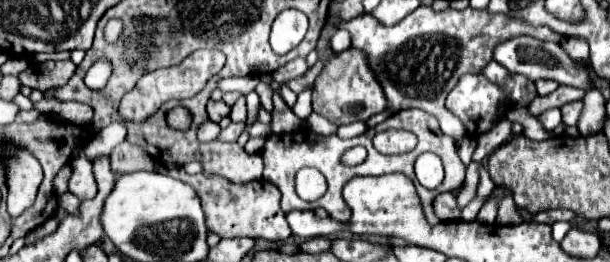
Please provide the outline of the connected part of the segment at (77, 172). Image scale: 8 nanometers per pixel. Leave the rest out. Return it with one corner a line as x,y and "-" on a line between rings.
80,152
70,160
72,166
72,178
70,178
70,192
78,196
80,200
88,200
96,196
96,180
92,172
92,162

